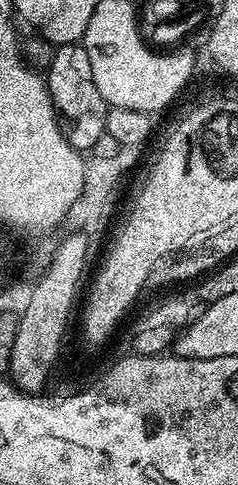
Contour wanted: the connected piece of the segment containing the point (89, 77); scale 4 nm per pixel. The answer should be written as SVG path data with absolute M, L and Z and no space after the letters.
M82 43L58 45L46 65L45 79L56 113L67 127L67 141L80 150L91 150L94 143L106 133L109 106L105 98L101 98L97 82L93 82L93 66L89 63L89 54L83 49Z

